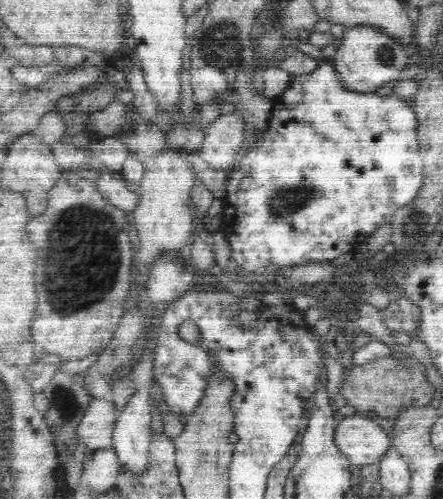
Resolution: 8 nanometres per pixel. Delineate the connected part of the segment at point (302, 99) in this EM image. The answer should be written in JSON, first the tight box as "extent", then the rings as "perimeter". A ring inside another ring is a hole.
{"extent":[221,61,423,279],"perimeter":[[[321,61],[312,74],[301,74],[300,77],[293,77],[291,86],[281,96],[272,99],[277,108],[272,109],[270,115],[269,131],[260,139],[252,143],[249,152],[241,160],[240,165],[235,168],[234,164],[226,173],[226,197],[224,202],[224,221],[221,225],[223,233],[227,236],[231,249],[233,267],[240,266],[247,276],[259,279],[268,279],[277,271],[288,269],[288,266],[297,266],[308,262],[321,262],[333,260],[344,253],[354,252],[357,246],[367,241],[367,237],[380,229],[380,226],[390,219],[398,209],[407,206],[417,197],[418,190],[423,184],[423,157],[418,145],[417,129],[419,121],[413,107],[404,98],[394,95],[380,96],[374,92],[359,92],[348,90],[336,68],[329,61]]]}

